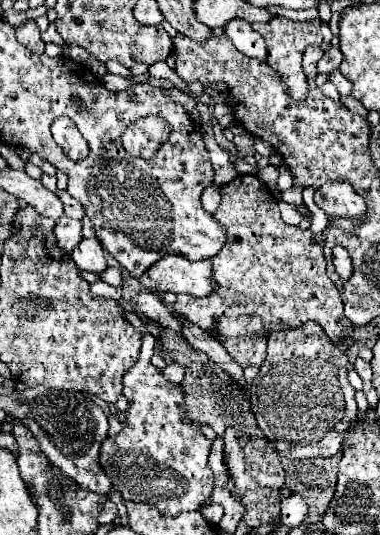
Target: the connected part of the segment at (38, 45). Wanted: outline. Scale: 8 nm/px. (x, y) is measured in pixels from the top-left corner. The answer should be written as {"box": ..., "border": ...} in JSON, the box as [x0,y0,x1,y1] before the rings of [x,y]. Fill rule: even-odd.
{"box":[16,21,44,55],"border":[[[28,21],[22,27],[18,27],[16,29],[16,39],[24,47],[28,47],[32,53],[36,53],[36,55],[42,55],[44,53],[44,41],[42,41],[40,29],[38,29],[38,25],[34,21]]]}

